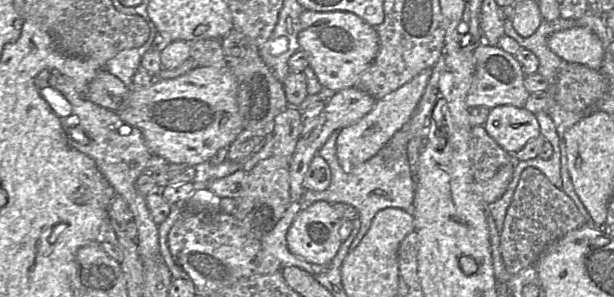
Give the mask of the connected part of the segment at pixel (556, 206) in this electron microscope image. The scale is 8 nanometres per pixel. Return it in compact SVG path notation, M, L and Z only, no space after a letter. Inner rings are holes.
M534 167L526 168L508 207L502 232L500 251L507 273L514 275L534 266L548 245L568 232L587 225L587 221L573 200Z

